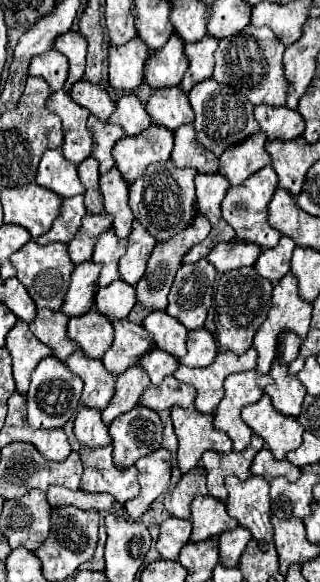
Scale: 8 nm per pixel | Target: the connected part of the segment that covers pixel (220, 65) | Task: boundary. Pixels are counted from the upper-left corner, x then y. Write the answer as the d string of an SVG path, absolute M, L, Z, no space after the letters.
M247 25L243 31L219 41L215 51L215 73L213 79L233 87L237 93L245 95L253 105L283 107L287 99L287 81L283 77L281 55L285 47L279 43L275 33L267 27Z

